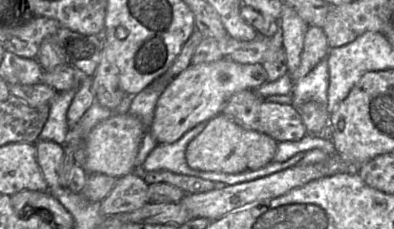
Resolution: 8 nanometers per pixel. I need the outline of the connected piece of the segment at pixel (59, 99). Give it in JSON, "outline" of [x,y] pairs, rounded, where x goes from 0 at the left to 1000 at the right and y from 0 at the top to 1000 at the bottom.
{"outline":[[[185,384],[173,397],[145,402],[127,450],[124,507],[96,611],[137,616],[152,633],[170,624],[178,572],[178,550],[170,537],[170,485],[195,393],[198,384]]]}

